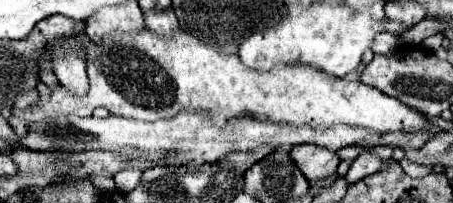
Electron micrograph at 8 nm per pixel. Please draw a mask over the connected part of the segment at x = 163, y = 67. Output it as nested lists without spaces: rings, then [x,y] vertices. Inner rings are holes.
[[[150,30],[128,34],[112,34],[104,38],[100,44],[90,44],[86,48],[86,64],[88,64],[88,78],[90,90],[86,96],[70,94],[64,86],[56,84],[50,88],[48,98],[42,104],[46,116],[60,116],[60,114],[76,114],[76,116],[90,116],[94,108],[104,106],[112,114],[136,118],[136,120],[160,120],[178,114],[180,110],[194,112],[194,110],[208,110],[214,116],[222,116],[222,124],[228,124],[230,118],[236,116],[256,116],[262,120],[272,120],[278,124],[310,124],[314,128],[330,128],[334,124],[350,124],[350,126],[364,126],[372,128],[380,134],[388,134],[394,130],[418,132],[418,130],[434,130],[428,120],[418,114],[416,110],[408,108],[406,104],[398,102],[382,94],[380,90],[366,86],[362,82],[348,82],[344,78],[326,74],[308,64],[278,64],[268,74],[260,74],[254,68],[242,64],[238,54],[224,54],[214,50],[212,46],[200,42],[188,32],[176,30],[172,38],[156,36]]]

